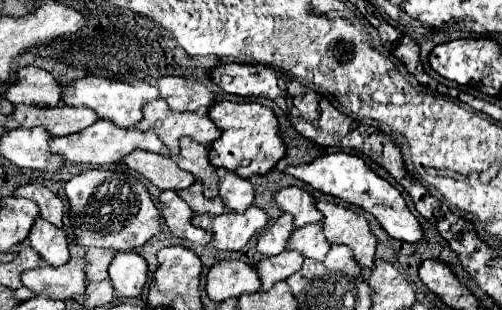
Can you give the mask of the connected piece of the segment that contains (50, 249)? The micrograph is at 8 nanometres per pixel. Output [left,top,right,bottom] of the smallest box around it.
[29,218,69,266]

